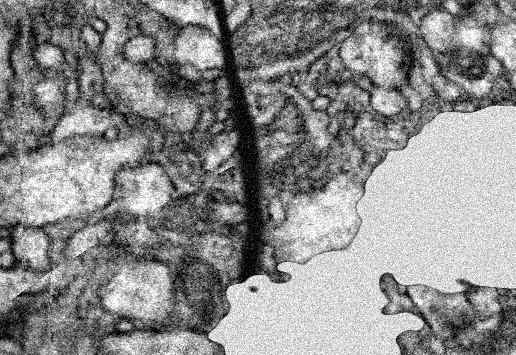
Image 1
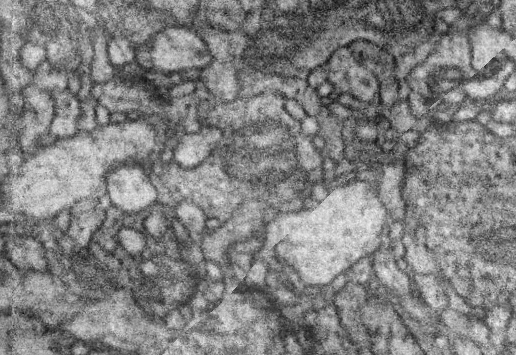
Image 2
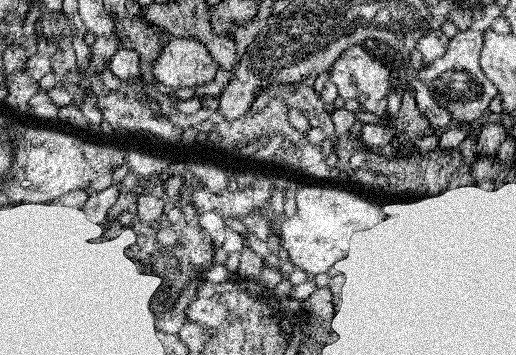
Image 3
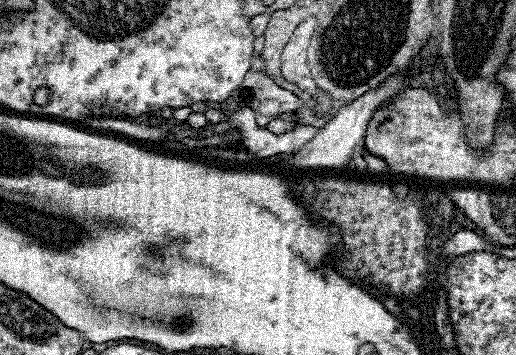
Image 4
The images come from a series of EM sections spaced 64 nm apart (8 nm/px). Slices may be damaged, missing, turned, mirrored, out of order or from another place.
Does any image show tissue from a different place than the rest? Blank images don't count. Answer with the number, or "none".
4

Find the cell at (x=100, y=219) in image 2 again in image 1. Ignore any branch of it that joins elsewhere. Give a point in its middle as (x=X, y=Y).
(x=83, y=241)

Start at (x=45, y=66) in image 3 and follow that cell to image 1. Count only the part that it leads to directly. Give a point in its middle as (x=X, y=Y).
(x=50, y=56)

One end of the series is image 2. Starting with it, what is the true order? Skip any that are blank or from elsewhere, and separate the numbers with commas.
2, 3, 1

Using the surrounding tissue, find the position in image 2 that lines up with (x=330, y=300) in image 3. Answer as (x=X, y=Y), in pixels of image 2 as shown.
(x=334, y=314)

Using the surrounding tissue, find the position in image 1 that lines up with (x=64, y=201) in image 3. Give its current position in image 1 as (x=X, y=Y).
(x=60, y=224)

